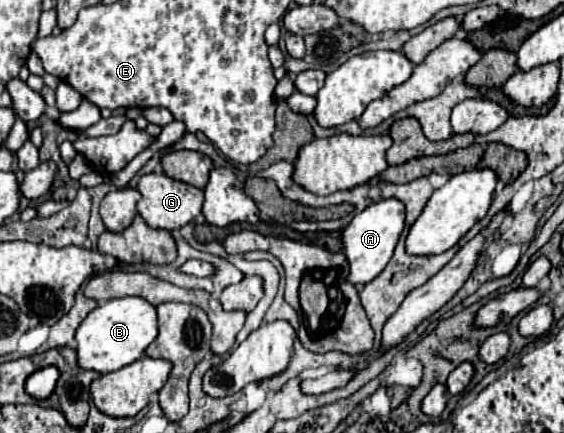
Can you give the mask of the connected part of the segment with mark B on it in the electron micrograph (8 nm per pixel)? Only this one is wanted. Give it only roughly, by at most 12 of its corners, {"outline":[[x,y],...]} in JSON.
{"outline":[[111,299],[79,325],[81,369],[111,373],[145,355],[157,311]]}

